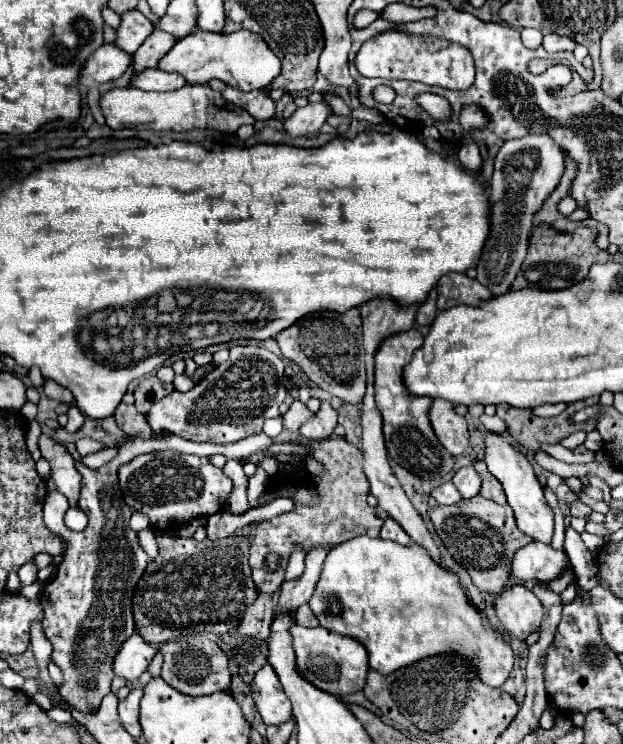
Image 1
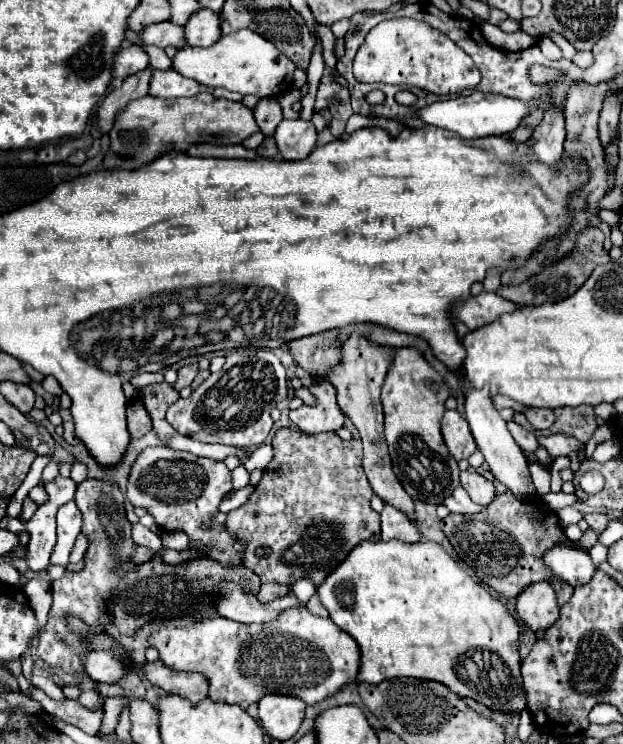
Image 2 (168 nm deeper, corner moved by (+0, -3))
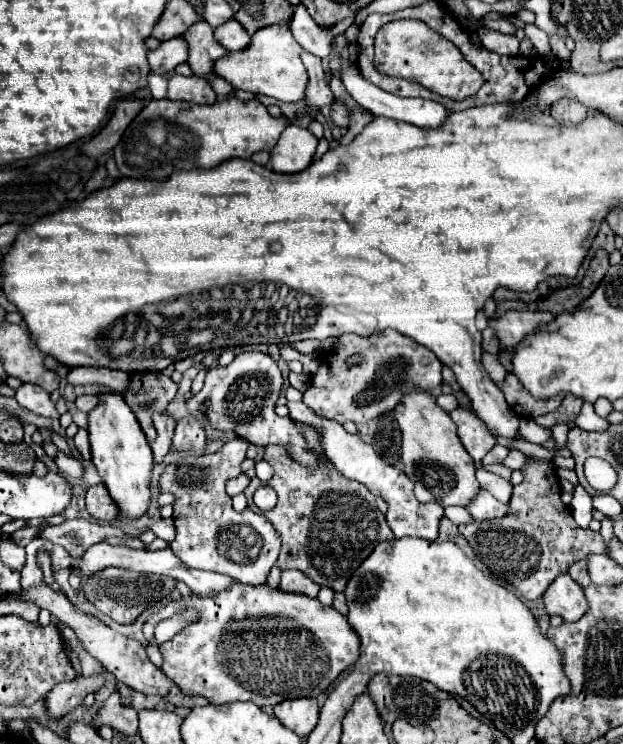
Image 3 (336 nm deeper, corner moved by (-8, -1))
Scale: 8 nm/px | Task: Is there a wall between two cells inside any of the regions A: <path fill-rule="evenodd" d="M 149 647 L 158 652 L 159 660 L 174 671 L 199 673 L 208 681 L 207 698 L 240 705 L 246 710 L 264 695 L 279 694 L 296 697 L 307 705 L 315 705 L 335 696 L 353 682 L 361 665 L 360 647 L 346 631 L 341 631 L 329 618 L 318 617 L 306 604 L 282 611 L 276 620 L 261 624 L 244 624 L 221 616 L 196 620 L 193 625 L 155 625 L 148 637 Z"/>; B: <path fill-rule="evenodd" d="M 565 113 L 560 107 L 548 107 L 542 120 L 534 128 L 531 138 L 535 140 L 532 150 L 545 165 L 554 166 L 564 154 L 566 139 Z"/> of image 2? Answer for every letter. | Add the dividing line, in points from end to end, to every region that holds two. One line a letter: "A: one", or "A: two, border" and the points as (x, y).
A: one
B: one

